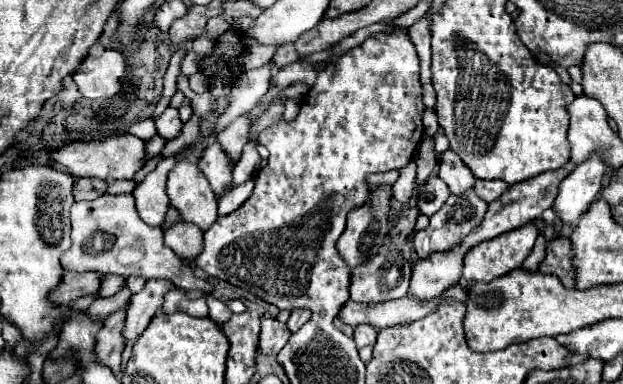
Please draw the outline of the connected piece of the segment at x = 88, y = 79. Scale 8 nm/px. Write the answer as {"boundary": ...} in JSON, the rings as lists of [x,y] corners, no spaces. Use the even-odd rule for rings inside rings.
{"boundary":[[[104,49],[102,55],[86,55],[74,71],[78,91],[86,99],[104,99],[122,93],[120,79],[126,75],[124,59],[114,49]]]}

